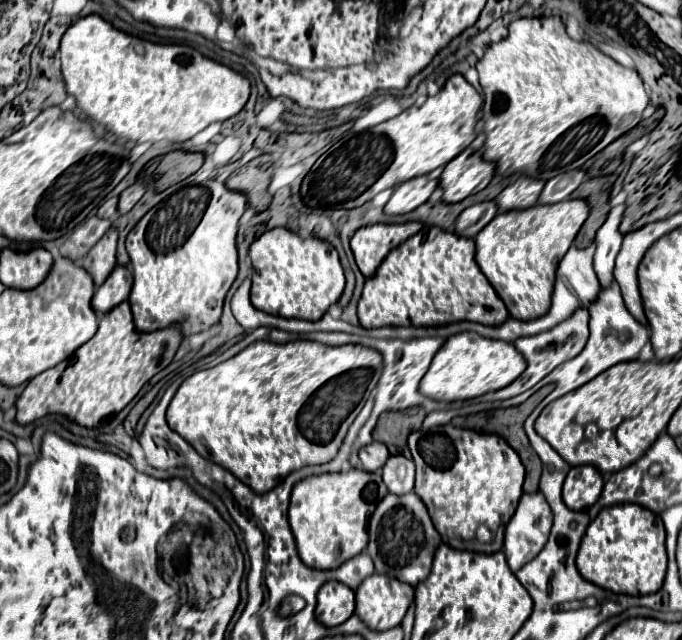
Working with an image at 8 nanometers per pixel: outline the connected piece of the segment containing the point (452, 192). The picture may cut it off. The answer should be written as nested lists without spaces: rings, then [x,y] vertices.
[[[468,147],[458,157],[454,157],[440,175],[440,187],[444,191],[442,199],[446,203],[458,203],[468,195],[488,187],[494,173],[496,165],[484,161],[480,151],[470,151]]]

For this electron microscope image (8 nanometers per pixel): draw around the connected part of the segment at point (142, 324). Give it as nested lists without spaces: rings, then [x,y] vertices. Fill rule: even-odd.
[[[206,179],[200,185],[184,183],[136,223],[126,239],[134,273],[128,301],[136,329],[156,331],[182,321],[182,333],[190,335],[208,331],[220,319],[224,297],[238,275],[236,233],[246,205],[244,193]]]

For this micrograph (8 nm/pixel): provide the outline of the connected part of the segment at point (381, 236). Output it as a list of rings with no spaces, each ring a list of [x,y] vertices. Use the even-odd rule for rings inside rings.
[[[410,221],[402,225],[388,225],[388,223],[374,223],[360,227],[350,245],[356,257],[356,265],[362,271],[364,277],[374,275],[382,259],[400,243],[404,243],[408,237],[418,233],[422,229],[420,221]]]

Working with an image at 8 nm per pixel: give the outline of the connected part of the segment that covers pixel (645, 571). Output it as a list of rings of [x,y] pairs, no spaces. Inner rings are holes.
[[[612,505],[602,509],[598,517],[586,529],[582,539],[576,567],[584,579],[600,585],[612,593],[626,595],[648,595],[656,593],[664,585],[666,575],[666,531],[662,519],[644,509],[642,505]]]

